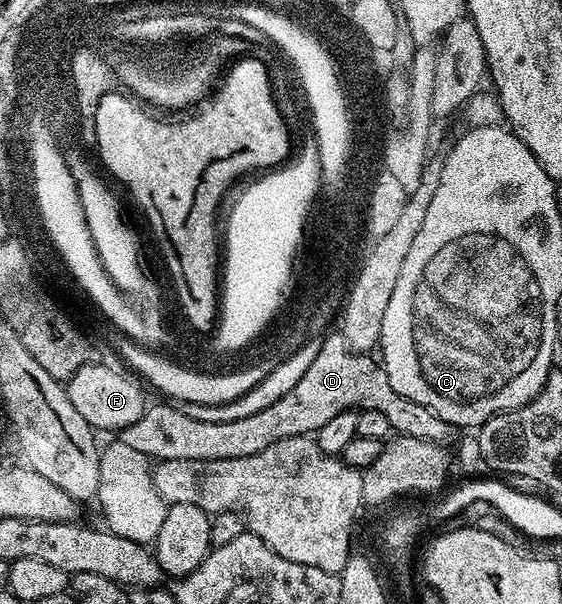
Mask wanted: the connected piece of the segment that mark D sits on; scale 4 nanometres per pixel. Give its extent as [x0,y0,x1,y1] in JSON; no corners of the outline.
[120,331,456,462]

